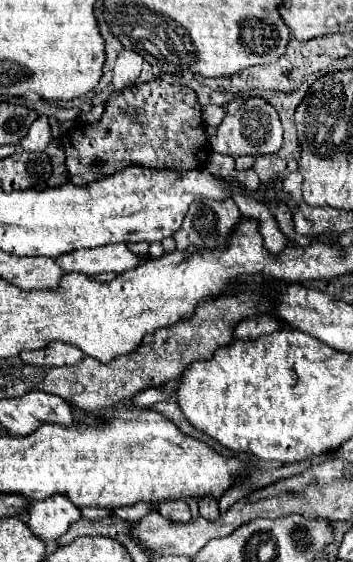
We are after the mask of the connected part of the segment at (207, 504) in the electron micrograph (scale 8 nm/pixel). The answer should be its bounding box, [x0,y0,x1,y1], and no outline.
[199,497,219,519]

